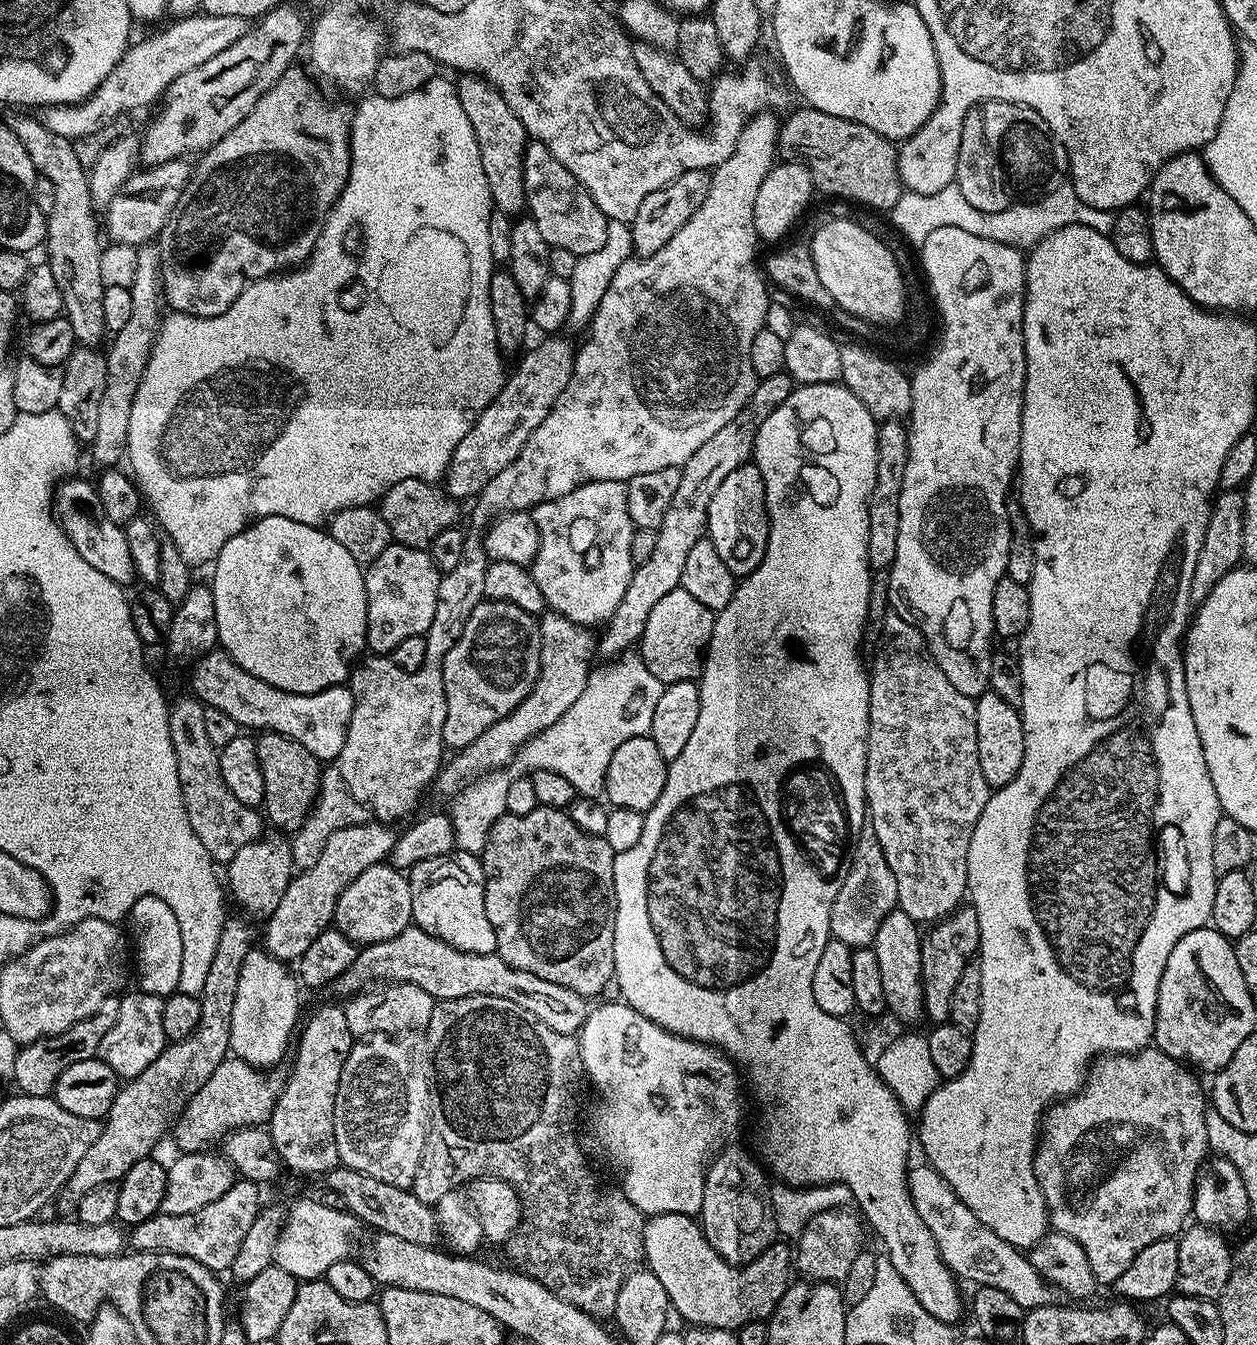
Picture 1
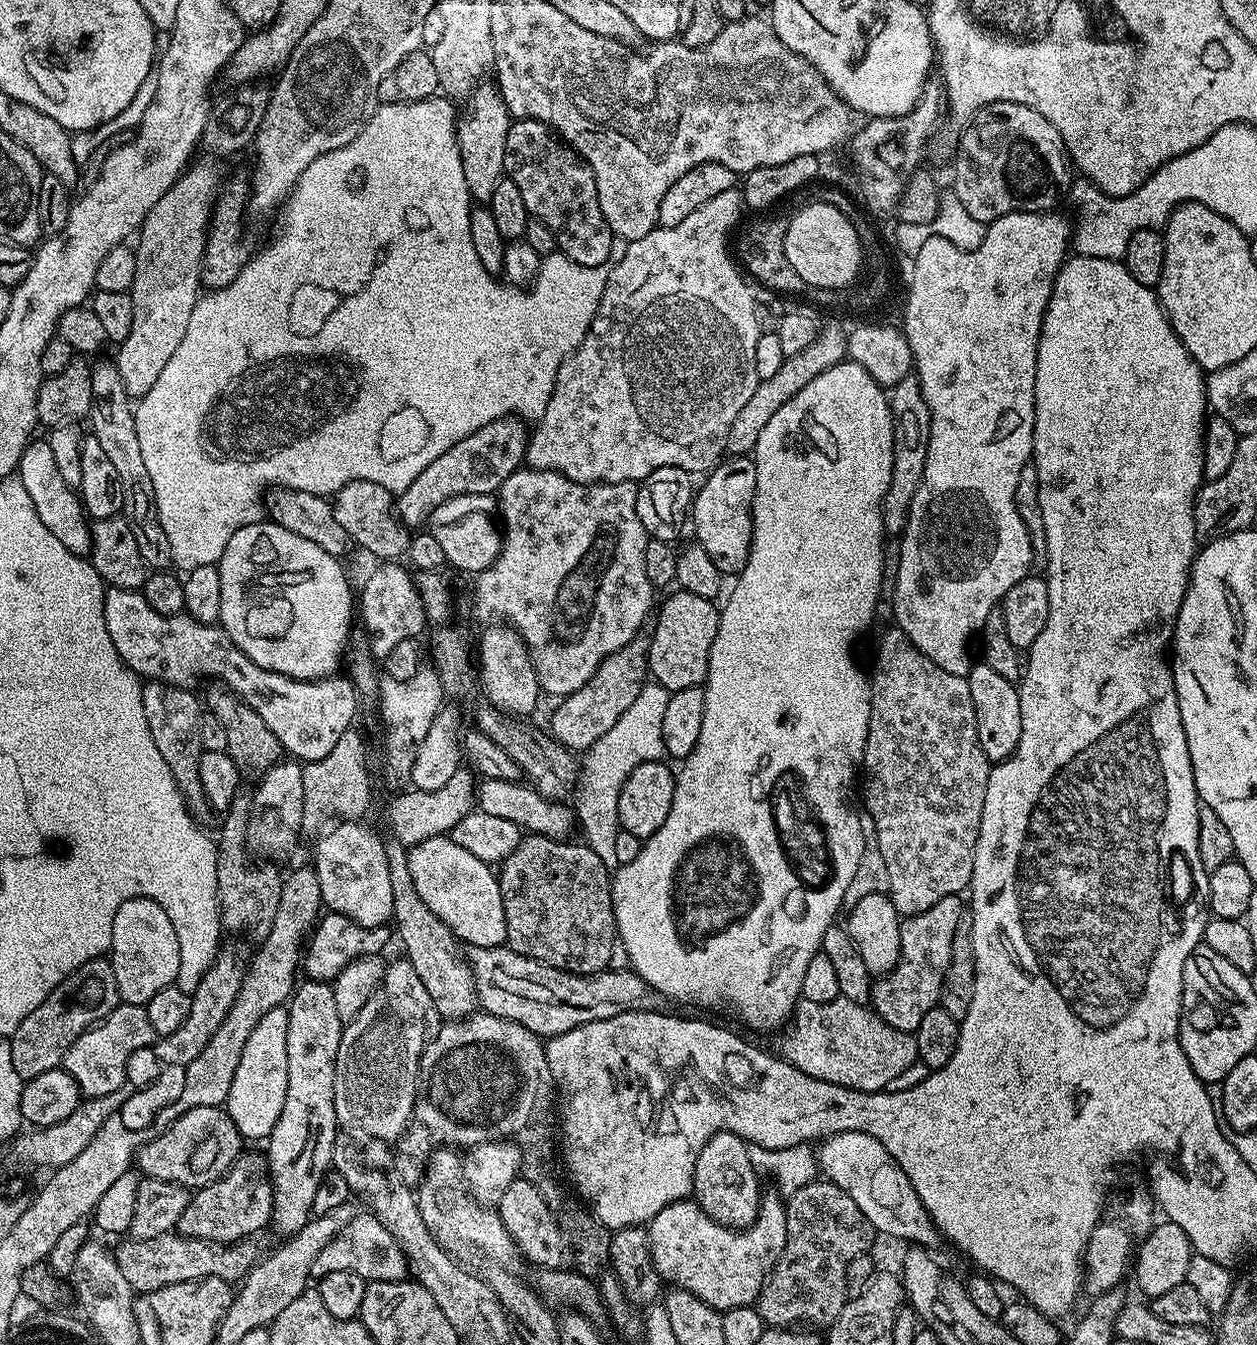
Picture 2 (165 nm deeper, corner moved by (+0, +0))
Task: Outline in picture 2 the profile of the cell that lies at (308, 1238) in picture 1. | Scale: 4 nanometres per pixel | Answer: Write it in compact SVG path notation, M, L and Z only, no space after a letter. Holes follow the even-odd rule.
M357 1214L349 1224L342 1226L342 1230L338 1230L334 1238L330 1238L330 1242L326 1242L326 1246L322 1246L318 1258L314 1258L313 1277L335 1274L338 1270L350 1270L350 1274L358 1274L369 1282L394 1282L409 1275L408 1260L399 1242L394 1238L394 1234L390 1234L390 1230L386 1230L386 1226L382 1226L382 1222L378 1222L378 1218L371 1214Z

